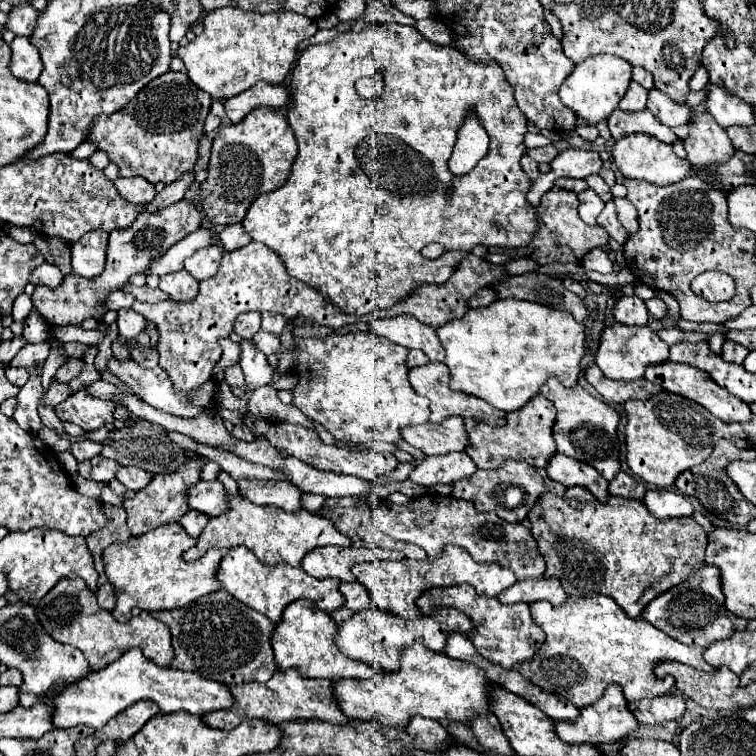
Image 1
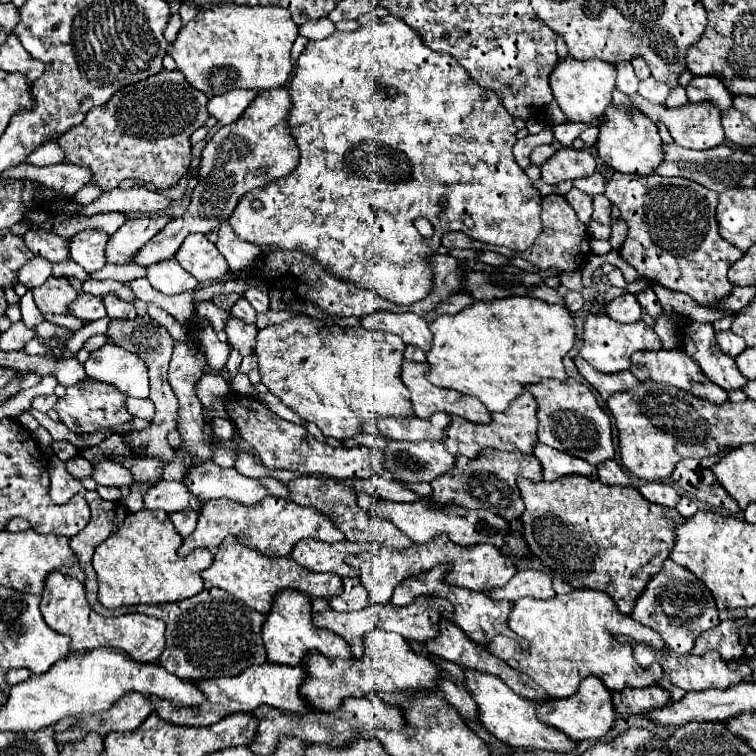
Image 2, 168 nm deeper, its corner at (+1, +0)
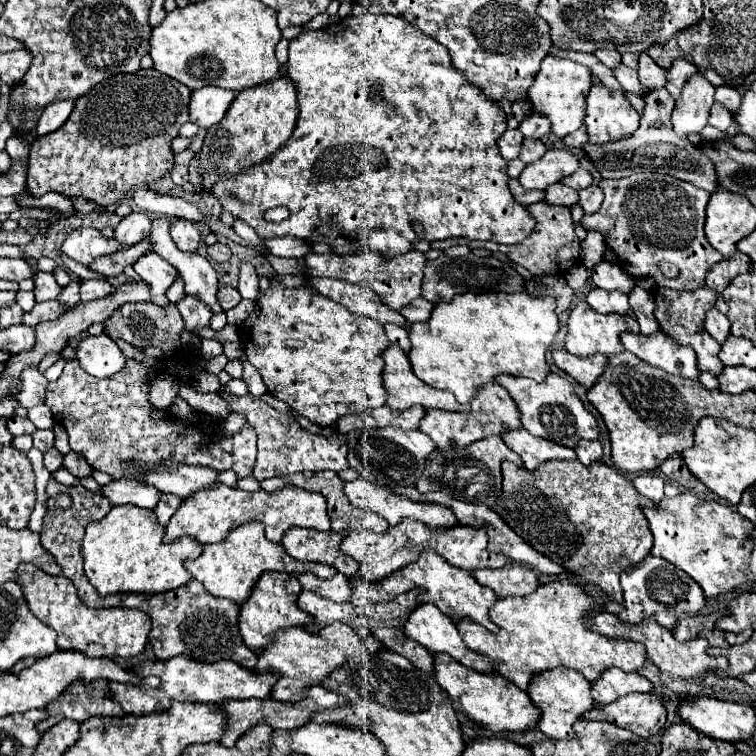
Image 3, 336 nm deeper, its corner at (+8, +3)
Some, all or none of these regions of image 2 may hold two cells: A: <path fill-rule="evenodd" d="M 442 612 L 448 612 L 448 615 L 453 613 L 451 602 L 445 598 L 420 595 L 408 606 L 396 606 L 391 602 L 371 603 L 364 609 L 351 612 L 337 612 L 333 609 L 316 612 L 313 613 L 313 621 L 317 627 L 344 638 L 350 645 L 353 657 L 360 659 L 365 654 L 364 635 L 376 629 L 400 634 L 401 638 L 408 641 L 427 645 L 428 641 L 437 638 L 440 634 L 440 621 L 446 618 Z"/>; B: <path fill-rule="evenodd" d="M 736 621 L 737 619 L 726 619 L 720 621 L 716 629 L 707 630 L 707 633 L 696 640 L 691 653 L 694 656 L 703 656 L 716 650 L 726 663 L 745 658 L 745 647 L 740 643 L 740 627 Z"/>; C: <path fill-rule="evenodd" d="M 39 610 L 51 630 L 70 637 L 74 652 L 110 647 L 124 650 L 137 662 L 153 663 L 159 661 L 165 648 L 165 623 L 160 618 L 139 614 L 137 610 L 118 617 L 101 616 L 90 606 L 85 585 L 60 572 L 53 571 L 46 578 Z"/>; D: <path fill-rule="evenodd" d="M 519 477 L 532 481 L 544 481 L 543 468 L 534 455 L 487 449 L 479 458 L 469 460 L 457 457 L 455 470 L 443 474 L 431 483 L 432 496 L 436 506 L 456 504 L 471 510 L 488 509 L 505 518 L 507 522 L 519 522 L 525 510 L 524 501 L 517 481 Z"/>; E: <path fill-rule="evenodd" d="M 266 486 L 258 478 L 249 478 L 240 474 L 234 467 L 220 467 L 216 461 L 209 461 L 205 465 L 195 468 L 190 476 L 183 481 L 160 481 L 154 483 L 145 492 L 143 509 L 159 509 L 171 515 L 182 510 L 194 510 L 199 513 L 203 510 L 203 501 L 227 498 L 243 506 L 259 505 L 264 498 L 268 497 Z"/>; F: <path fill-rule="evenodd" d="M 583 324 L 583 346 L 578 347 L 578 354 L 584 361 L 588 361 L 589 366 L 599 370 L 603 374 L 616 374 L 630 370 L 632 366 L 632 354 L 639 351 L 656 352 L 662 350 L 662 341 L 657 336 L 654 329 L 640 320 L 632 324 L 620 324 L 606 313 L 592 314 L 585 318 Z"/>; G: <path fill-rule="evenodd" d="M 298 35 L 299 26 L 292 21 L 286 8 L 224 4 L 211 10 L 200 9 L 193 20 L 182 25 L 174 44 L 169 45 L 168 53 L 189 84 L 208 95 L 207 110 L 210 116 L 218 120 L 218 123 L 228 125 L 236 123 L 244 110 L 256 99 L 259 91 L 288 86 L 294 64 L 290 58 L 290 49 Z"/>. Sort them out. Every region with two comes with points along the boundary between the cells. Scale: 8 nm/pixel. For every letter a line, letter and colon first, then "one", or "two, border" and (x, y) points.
A: one
B: one
C: one
D: one
E: two, border (183, 480), (192, 491), (203, 500)
F: one
G: two, border (258, 91), (249, 88), (234, 88), (208, 98)

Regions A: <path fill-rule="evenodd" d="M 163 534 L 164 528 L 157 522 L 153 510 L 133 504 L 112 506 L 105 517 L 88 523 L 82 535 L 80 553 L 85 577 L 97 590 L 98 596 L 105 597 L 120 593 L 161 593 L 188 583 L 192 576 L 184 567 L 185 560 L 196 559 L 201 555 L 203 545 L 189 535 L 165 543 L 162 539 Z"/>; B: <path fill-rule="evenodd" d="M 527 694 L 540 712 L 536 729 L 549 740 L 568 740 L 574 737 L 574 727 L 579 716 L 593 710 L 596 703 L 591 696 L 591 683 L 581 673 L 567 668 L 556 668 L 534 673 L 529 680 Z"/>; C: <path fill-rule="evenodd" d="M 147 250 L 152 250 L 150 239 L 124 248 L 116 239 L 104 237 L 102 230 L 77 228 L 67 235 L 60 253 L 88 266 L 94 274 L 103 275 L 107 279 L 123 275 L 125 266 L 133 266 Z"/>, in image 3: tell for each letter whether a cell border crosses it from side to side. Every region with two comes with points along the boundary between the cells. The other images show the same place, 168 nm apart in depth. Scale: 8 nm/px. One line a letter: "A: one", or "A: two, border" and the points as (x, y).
A: one
B: one
C: two, border (123, 247), (116, 252), (98, 256), (87, 265)

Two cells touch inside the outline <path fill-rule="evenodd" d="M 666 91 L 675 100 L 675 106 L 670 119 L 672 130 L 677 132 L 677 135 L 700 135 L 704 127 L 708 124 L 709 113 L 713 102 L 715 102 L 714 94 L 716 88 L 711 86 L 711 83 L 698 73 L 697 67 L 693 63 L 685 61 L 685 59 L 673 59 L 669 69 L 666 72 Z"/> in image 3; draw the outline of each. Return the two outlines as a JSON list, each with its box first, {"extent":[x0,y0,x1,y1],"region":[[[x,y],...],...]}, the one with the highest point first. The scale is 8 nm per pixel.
[{"extent":[665,58,698,100],"region":[[[680,58],[673,59],[666,72],[665,90],[669,92],[669,95],[674,100],[677,100],[686,79],[689,79],[690,75],[694,75],[695,73],[698,73],[698,70],[697,67],[693,66],[693,63]]]},{"extent":[670,73,716,135],"region":[[[695,73],[686,79],[681,90],[670,119],[672,130],[677,135],[700,135],[708,124],[709,113],[713,102],[716,88],[701,75]]]}]

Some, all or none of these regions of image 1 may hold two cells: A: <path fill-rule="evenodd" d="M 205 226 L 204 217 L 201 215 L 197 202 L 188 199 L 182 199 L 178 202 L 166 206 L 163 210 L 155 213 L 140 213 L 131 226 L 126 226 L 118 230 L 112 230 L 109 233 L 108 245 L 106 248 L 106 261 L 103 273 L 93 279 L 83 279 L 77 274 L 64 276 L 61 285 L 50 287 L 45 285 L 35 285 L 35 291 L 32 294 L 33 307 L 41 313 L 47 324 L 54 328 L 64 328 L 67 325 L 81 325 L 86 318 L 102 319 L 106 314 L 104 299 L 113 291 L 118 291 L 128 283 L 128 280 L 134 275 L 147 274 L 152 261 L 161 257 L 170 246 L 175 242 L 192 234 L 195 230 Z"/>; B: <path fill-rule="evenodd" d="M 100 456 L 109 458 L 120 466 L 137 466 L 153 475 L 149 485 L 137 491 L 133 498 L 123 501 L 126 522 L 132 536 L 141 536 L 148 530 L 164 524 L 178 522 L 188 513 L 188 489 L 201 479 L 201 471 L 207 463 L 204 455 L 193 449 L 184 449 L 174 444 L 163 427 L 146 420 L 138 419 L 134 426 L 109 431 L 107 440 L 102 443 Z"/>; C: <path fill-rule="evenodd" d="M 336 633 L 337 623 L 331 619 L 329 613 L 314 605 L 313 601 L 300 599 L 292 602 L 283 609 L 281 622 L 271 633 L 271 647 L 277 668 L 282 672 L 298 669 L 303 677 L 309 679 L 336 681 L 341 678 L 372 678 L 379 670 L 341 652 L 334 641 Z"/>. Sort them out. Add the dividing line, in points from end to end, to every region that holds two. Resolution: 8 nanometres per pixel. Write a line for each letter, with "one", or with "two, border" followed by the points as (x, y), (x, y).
A: one
B: two, border (184, 449), (185, 458), (178, 468), (174, 471), (153, 475)
C: one

